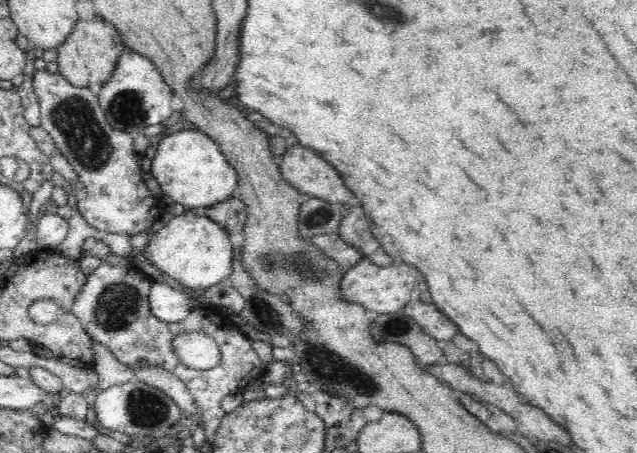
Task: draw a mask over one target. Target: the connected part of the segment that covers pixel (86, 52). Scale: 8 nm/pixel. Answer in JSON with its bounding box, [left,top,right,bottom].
[56,16,125,92]

